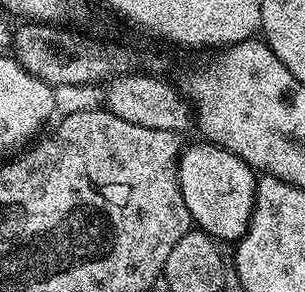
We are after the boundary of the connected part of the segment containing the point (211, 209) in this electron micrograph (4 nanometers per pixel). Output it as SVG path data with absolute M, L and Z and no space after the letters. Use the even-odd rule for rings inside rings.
M199 143L183 150L180 155L180 164L176 166L182 199L186 199L186 207L190 211L193 222L203 229L209 237L217 242L235 243L246 235L248 224L252 218L252 208L256 198L257 174L251 165L248 165L238 155L226 151L220 145Z

